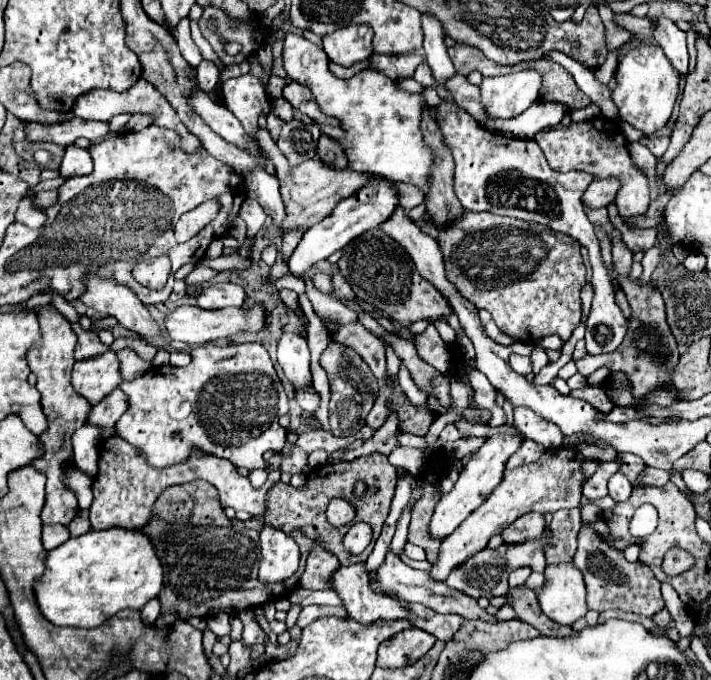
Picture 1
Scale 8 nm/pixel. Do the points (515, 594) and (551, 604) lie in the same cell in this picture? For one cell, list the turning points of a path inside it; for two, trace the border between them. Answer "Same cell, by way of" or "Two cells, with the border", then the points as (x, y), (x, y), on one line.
Two cells, with the border (537, 595), (540, 607), (542, 608), (544, 615), (547, 615), (552, 621), (555, 621), (560, 625), (571, 626)

